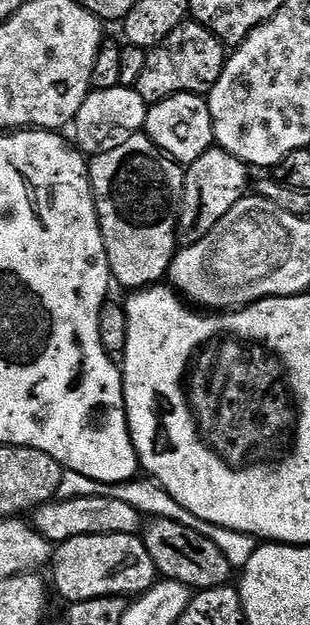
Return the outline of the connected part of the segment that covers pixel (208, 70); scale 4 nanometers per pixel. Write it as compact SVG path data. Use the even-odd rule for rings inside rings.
M187 20L153 51L149 65L144 68L137 82L137 92L147 104L160 102L174 94L205 95L216 84L216 80L220 80L227 57L221 38L201 23Z

